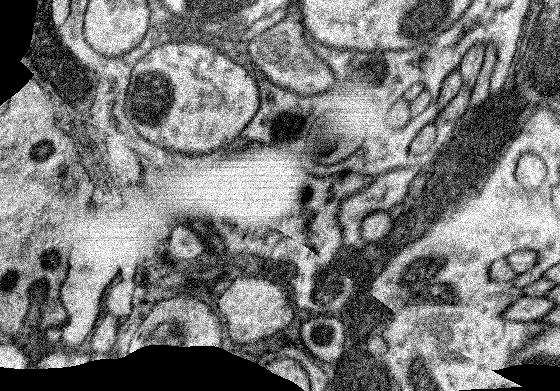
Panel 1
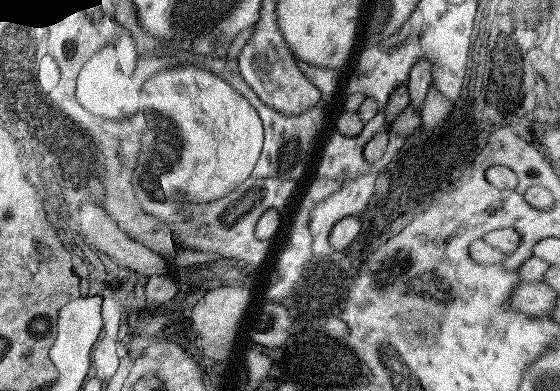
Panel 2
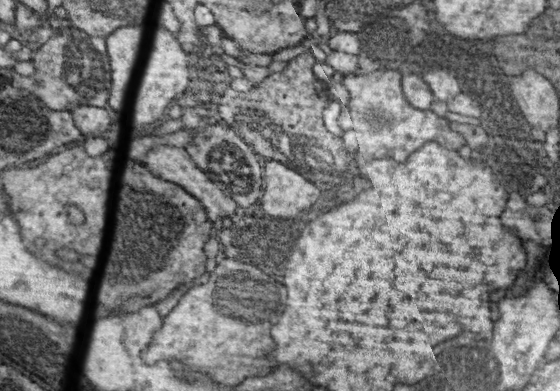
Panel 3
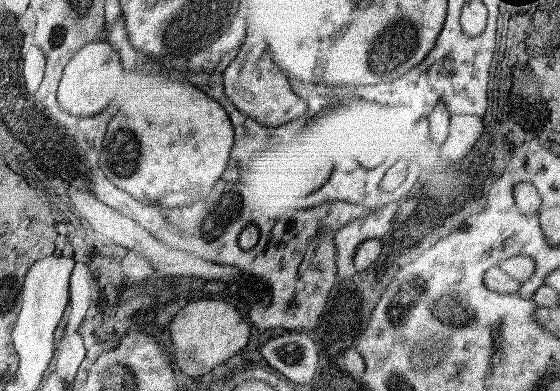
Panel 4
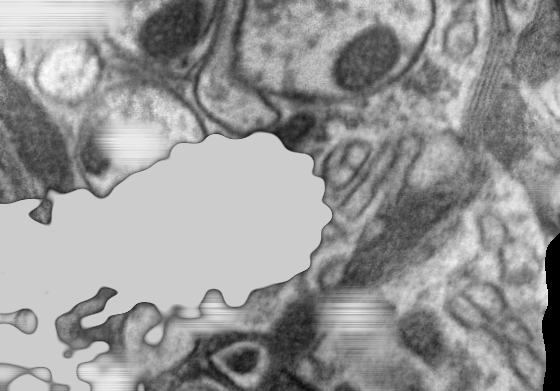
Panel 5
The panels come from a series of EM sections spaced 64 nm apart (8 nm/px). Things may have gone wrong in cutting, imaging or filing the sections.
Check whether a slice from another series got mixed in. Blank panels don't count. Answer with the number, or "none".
3

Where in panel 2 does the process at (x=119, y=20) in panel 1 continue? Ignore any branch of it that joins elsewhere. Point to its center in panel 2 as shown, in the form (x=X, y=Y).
(x=111, y=83)

